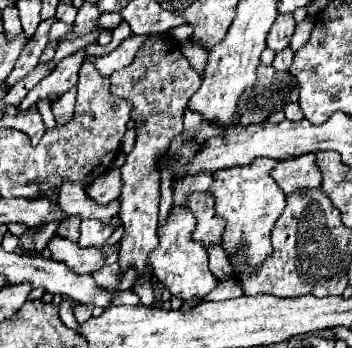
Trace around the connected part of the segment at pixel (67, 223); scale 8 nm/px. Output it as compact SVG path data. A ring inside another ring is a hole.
M69 216L69 220L63 220L59 230L57 230L57 236L61 238L69 238L73 242L79 240L79 224L81 224L81 218L79 216Z

